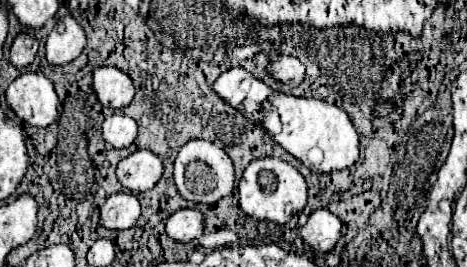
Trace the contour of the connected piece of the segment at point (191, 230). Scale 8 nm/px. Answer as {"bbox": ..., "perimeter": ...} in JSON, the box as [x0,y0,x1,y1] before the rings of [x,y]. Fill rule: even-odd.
{"bbox":[166,208,204,242],"perimeter":[[[182,208],[168,218],[166,232],[178,242],[190,242],[204,232],[204,216],[200,210]]]}

